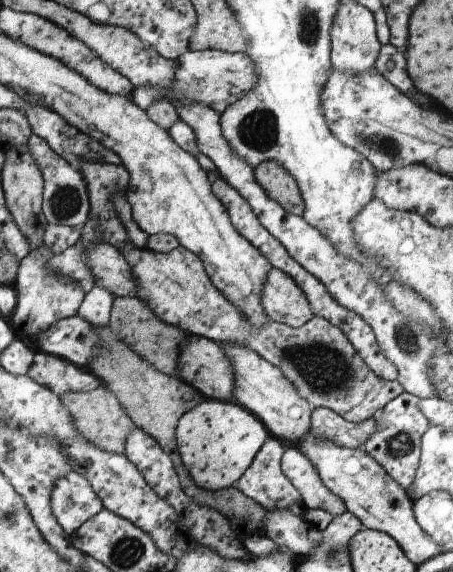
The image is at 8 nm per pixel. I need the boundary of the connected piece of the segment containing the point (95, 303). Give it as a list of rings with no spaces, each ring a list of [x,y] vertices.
[[[95,285],[86,295],[78,315],[97,327],[109,325],[116,296],[106,288]]]

